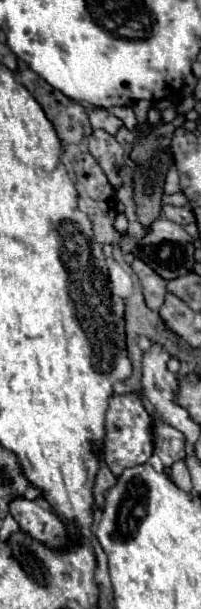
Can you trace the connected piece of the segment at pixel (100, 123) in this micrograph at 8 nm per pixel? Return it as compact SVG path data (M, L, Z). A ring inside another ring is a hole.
M100 107L92 109L88 113L88 117L90 117L90 123L92 123L94 129L104 129L110 135L116 135L116 131L124 125L116 115L112 115L112 113L108 113L106 109L100 109Z

